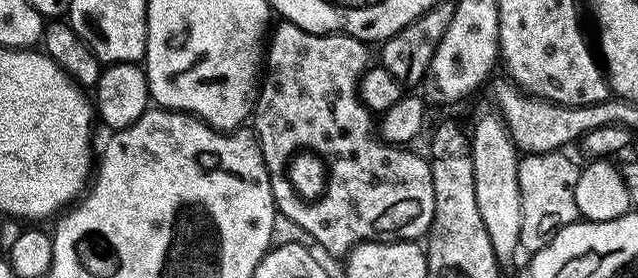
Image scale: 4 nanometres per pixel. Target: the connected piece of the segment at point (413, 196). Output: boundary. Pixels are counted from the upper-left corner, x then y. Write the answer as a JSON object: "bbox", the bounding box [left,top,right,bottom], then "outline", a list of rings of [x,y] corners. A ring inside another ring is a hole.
{"bbox":[251,21,435,257],"outline":[[[284,21],[278,22],[277,32],[276,27],[272,32],[271,38],[267,43],[267,54],[263,59],[263,78],[259,83],[259,90],[255,96],[255,106],[251,116],[252,130],[255,132],[257,144],[261,146],[263,153],[263,161],[267,165],[267,173],[271,181],[271,189],[273,190],[273,204],[277,207],[278,212],[282,216],[285,215],[298,227],[301,231],[306,231],[323,250],[329,255],[341,255],[340,257],[348,256],[349,252],[357,246],[358,243],[375,243],[378,241],[421,241],[428,236],[429,227],[433,223],[433,214],[435,213],[435,189],[433,188],[433,178],[431,177],[431,163],[428,158],[425,159],[421,155],[416,155],[415,152],[409,151],[408,146],[394,145],[385,142],[384,139],[375,134],[375,119],[371,114],[365,102],[359,94],[362,82],[365,78],[366,71],[371,66],[369,60],[369,51],[364,42],[356,39],[354,35],[316,35],[310,31],[299,29],[299,25],[287,23]],[[300,151],[314,151],[315,154],[321,155],[321,159],[325,162],[325,167],[329,170],[329,180],[325,183],[325,192],[318,199],[313,199],[309,203],[309,195],[305,191],[309,183],[305,179],[301,179],[296,183],[293,180],[293,175],[289,172],[289,166],[293,163],[293,158]]]}

